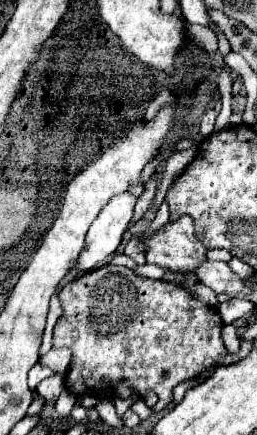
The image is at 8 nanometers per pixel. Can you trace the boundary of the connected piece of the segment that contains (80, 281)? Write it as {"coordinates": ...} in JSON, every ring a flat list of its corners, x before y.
{"coordinates":[[106,264,106,266,100,266,100,268,88,272,88,274,80,276,80,278,68,282,68,284,60,290,58,298,60,298,60,304,62,304,62,316,58,318,58,322,56,322,56,326,54,326,54,340,52,340,52,344,54,344,54,348,70,348,70,350,72,350,70,368,68,368,68,372,66,372,66,376,64,376,66,390,68,390,70,394,76,394,76,396,78,396,78,394,90,394,90,396,96,396,96,398,100,398,98,394,112,396,112,394,116,392,118,384,122,382,122,384,126,384,134,394,140,394,140,396,146,394,146,392,158,394,160,400,158,400,158,404,156,404,154,408,156,408,156,410,164,410,164,408,170,404,170,400,172,400,172,388,174,388,176,384,200,376,206,368,214,366,218,360,222,360,222,358,226,356,226,348,224,348,224,342,222,342,222,336,220,336,220,332,222,332,222,318,220,318,218,310,212,308,212,306,202,304,200,300,196,300,194,296,190,296,184,288,180,288,180,286,174,284,174,282,142,278,142,276,138,276,134,270,130,270,130,268,126,268,126,266]]}

